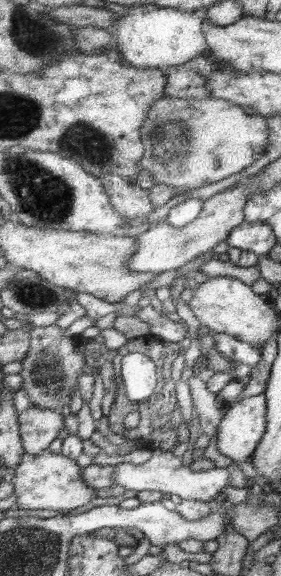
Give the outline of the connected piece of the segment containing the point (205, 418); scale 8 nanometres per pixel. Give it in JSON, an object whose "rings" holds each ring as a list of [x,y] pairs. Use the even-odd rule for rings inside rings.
{"rings":[[[197,374],[190,377],[187,382],[190,386],[194,410],[199,416],[200,430],[207,434],[209,438],[213,438],[218,433],[223,408],[217,406],[216,394],[207,389],[206,382],[203,382]]]}

